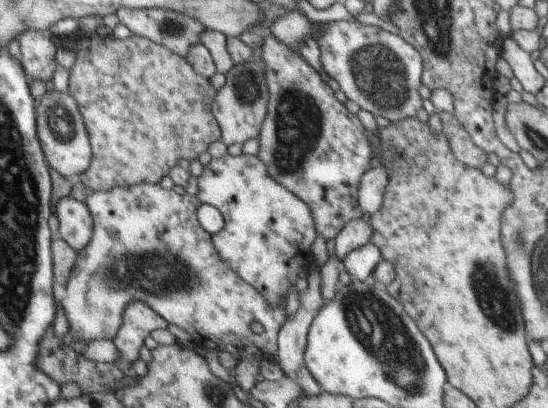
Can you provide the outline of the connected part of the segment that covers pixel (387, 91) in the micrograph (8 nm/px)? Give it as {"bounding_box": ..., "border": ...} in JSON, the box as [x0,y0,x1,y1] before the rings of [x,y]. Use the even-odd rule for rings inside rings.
{"bounding_box":[316,18,420,116],"border":[[[355,18],[328,22],[326,31],[316,42],[320,52],[321,69],[338,83],[346,99],[354,101],[360,109],[369,111],[373,116],[388,111],[398,111],[398,115],[414,115],[420,109],[420,97],[416,93],[420,83],[420,53],[416,51],[400,35],[394,35],[382,30],[377,26],[366,25],[358,22]]]}

